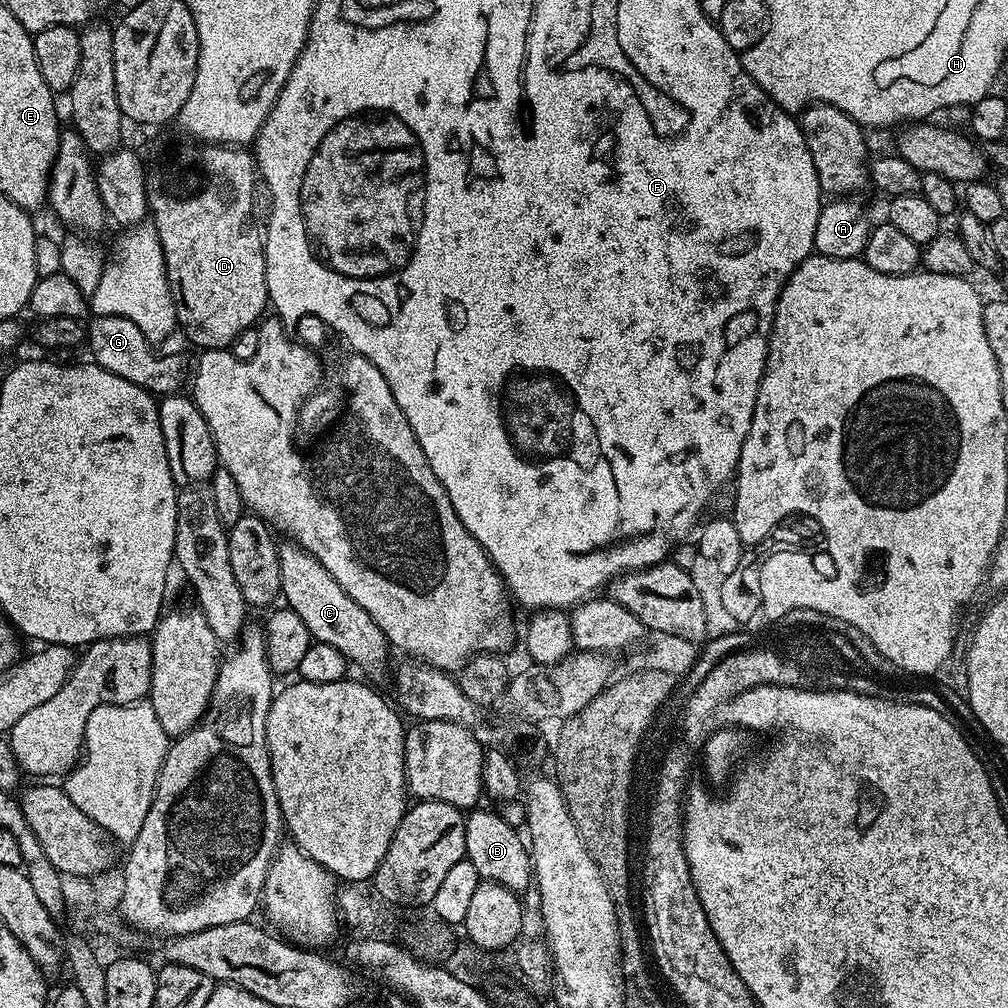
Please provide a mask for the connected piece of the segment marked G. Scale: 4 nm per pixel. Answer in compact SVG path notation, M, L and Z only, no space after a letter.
M100 315L92 318L92 322L86 328L86 346L90 348L93 363L99 365L100 368L109 370L112 374L116 374L120 378L126 379L128 382L134 382L135 385L142 389L146 389L152 395L165 396L177 393L182 382L182 374L187 373L183 358L178 354L166 354L164 356L155 356L150 352L152 348L151 341L145 338L142 330L130 319L122 315Z

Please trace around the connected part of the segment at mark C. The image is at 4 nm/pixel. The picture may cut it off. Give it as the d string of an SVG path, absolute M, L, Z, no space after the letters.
M284 542L278 547L278 574L280 575L280 596L283 603L296 611L298 618L306 622L306 630L310 630L313 641L326 646L334 646L334 650L342 650L349 665L361 668L367 679L377 682L384 676L388 668L388 652L390 645L382 634L378 622L334 582L330 570L318 562L299 544Z

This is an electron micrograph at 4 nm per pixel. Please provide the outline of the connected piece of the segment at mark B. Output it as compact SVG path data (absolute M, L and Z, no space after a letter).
M472 810L467 813L465 857L478 870L481 881L493 880L495 884L506 886L511 892L524 894L529 891L534 880L532 871L532 853L525 837L501 818L499 811L480 812Z

